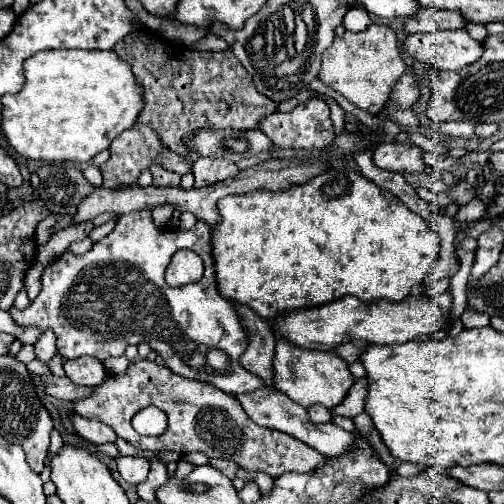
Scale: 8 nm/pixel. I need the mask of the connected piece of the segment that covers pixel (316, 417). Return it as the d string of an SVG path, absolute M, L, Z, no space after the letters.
M320 404L308 408L308 416L310 416L310 420L316 422L316 424L320 424L320 422L330 422L330 420L332 420L330 410L324 408L324 406L320 406Z

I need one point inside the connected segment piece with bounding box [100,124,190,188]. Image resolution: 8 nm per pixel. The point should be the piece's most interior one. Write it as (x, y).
(132, 151)

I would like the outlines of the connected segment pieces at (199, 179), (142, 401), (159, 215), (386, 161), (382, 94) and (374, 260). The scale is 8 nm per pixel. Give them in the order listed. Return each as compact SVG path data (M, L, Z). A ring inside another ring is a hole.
M198 158L192 162L192 174L196 178L194 188L206 188L220 180L236 176L238 166L228 164L226 160L210 160L210 158Z
M148 360L132 362L122 376L110 376L96 388L94 396L76 402L74 410L84 418L108 424L118 436L140 450L172 450L178 454L204 452L206 456L228 458L246 470L262 470L272 478L286 472L314 472L326 464L326 458L310 446L304 446L304 442L254 424L234 396L220 392L212 384L184 380L168 372L166 366ZM146 406L156 406L168 416L168 428L156 438L140 436L130 424L132 416Z
M162 204L162 206L156 206L156 208L154 208L152 218L154 218L160 226L166 226L168 220L172 218L172 212L174 212L174 206L172 206L172 204Z
M382 142L374 150L374 164L392 172L424 172L424 154L416 144Z
M370 24L366 30L362 32L344 32L344 36L334 38L334 44L322 54L322 68L318 78L332 90L340 92L348 102L352 102L356 108L366 110L366 112L382 112L384 104L388 102L394 84L398 82L398 78L406 72L406 64L400 56L400 48L398 48L398 38L396 32L386 28L386 26L376 26Z
M330 168L304 184L288 190L258 190L252 194L226 196L218 202L222 224L212 232L218 292L248 304L264 320L292 308L328 304L346 294L364 302L404 300L430 272L440 252L440 238L428 222L414 214L392 192L378 188L360 172Z

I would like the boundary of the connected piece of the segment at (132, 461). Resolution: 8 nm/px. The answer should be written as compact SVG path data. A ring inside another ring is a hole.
M122 456L118 458L118 472L128 484L140 484L148 478L150 462L142 456Z

